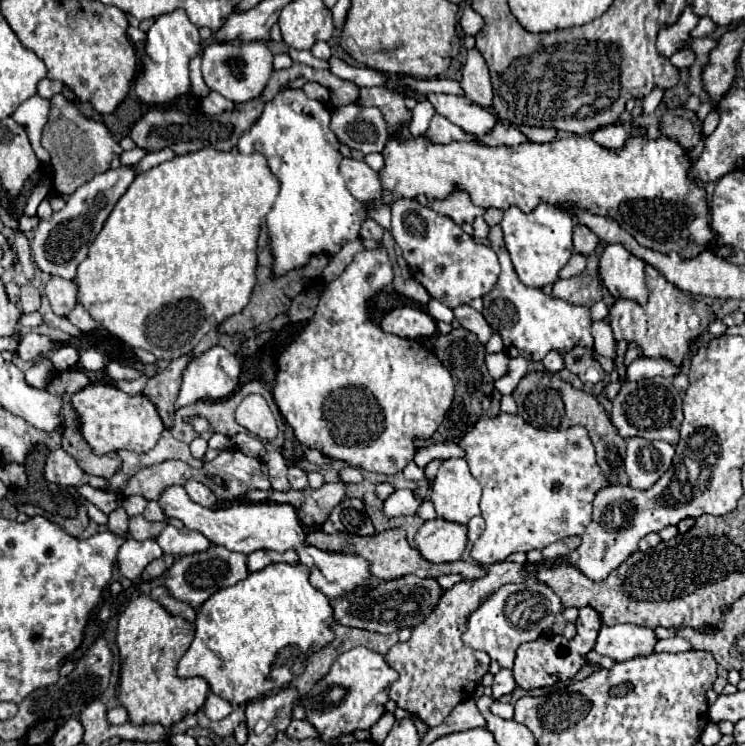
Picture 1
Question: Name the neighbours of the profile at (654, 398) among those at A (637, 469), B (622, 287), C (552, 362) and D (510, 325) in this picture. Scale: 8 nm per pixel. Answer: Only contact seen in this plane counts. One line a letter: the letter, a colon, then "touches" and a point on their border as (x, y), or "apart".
A: touches (652, 439)
B: apart
C: apart
D: apart

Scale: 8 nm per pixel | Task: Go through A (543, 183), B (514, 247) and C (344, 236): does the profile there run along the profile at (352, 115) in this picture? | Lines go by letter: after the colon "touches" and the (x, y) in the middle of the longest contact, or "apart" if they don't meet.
A: touches (386, 144)
B: apart
C: touches (331, 129)

